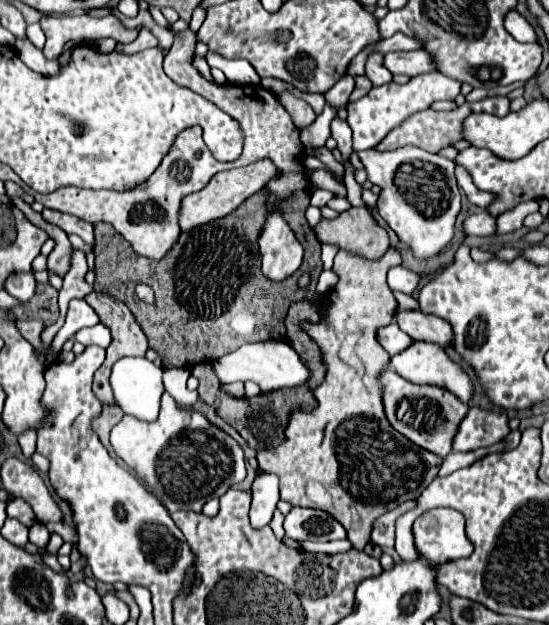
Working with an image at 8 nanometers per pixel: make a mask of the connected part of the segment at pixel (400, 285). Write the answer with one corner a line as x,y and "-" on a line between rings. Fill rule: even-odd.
395,266
389,270
389,288
401,290
405,294
411,294
417,288
419,276
413,270
407,270
403,266

